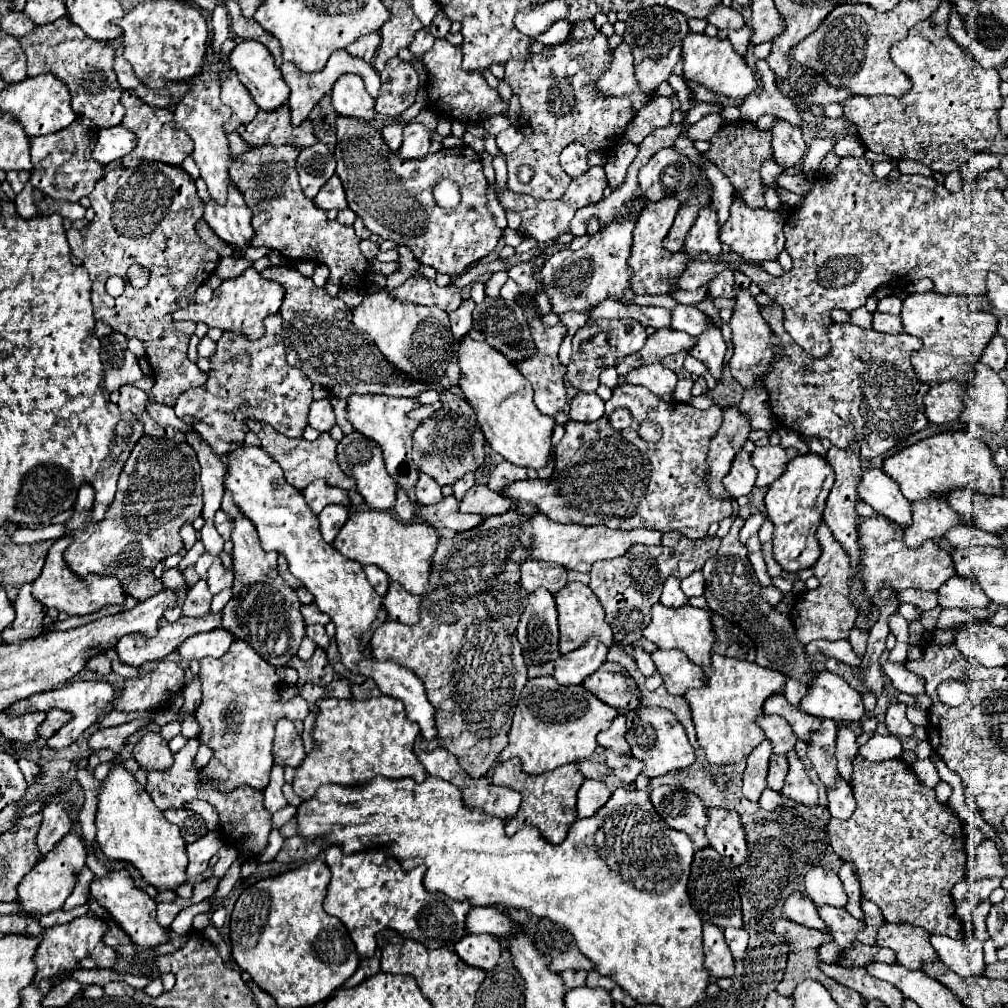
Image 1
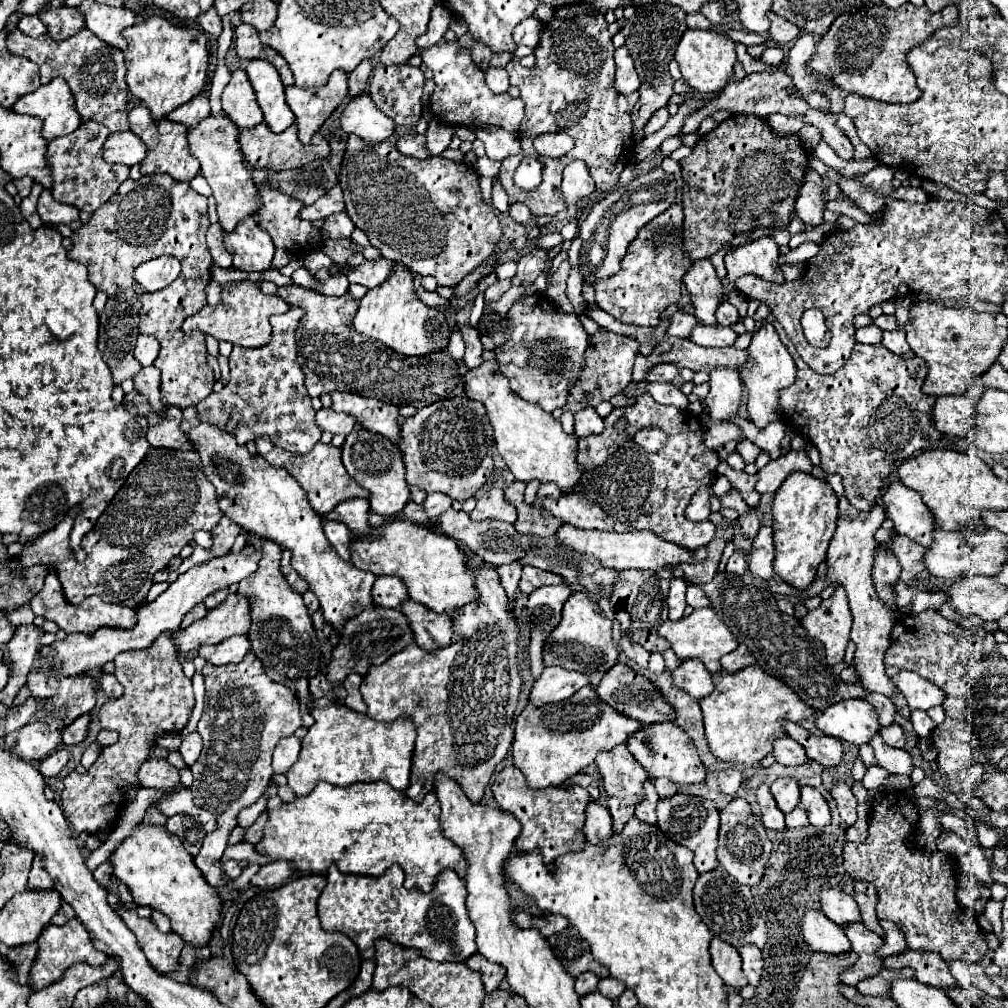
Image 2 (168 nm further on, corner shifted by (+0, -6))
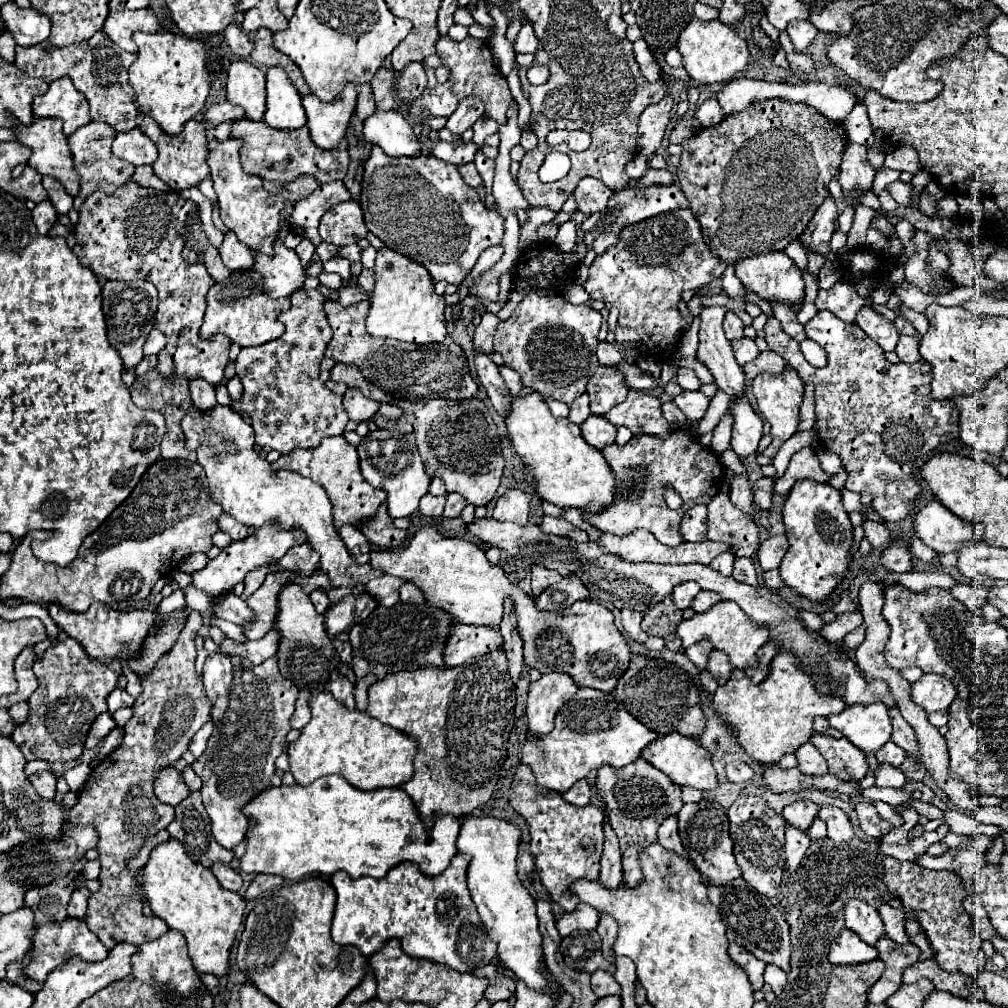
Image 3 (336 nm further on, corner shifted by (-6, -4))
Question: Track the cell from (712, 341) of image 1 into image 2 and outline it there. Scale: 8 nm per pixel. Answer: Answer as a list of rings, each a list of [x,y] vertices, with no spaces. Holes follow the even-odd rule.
[[[717,367],[709,373],[711,391],[705,397],[707,407],[711,409],[711,417],[715,421],[723,421],[737,413],[741,401],[741,379],[733,367]]]

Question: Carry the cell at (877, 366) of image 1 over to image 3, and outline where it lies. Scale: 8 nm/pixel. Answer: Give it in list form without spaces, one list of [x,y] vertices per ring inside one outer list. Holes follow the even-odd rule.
[[[817,311],[805,325],[805,331],[807,337],[819,343],[829,355],[829,363],[823,369],[805,361],[799,343],[783,333],[775,317],[769,317],[765,325],[765,341],[771,351],[785,357],[789,367],[795,369],[805,383],[813,381],[817,435],[827,449],[841,457],[849,473],[845,489],[871,493],[871,505],[883,519],[905,519],[921,495],[915,469],[925,465],[941,443],[957,437],[955,403],[935,401],[931,397],[931,373],[921,369],[921,361],[913,365],[889,363],[883,357],[883,349],[857,325],[845,325],[829,311]],[[815,371],[817,377],[813,377]]]

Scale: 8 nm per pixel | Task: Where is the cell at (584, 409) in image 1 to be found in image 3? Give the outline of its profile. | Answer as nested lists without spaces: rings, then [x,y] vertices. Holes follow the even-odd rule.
[[[591,415],[587,417],[587,421],[581,425],[581,435],[583,439],[595,447],[595,449],[605,449],[607,445],[613,445],[615,443],[615,437],[617,437],[617,427],[615,425],[609,425],[609,421],[605,421],[605,417],[597,417],[597,415]]]

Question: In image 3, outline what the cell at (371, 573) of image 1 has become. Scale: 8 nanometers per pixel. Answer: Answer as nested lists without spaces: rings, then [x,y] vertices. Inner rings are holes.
[[[405,583],[403,587],[401,587],[401,601],[403,603],[425,603],[425,597],[423,597],[423,593],[419,591],[419,587],[415,585],[415,583]]]

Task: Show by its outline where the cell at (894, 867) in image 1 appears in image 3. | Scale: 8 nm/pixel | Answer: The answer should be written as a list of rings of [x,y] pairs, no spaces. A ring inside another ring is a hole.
[[[883,855],[881,861],[885,867],[885,885],[903,901],[909,915],[917,917],[917,921],[921,923],[929,943],[937,951],[935,961],[939,963],[939,967],[949,973],[959,971],[963,975],[977,975],[983,969],[987,957],[981,947],[983,941],[975,933],[971,919],[963,909],[965,887],[961,877],[951,871],[929,871],[925,867],[919,867],[917,863],[899,861],[887,855]]]

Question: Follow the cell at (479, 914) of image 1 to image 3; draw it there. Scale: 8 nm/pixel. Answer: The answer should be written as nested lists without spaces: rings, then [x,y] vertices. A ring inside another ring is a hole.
[[[579,903],[573,913],[563,913],[563,917],[557,921],[557,929],[561,937],[565,937],[575,929],[585,929],[585,931],[597,929],[597,923],[599,923],[597,909],[587,903]]]

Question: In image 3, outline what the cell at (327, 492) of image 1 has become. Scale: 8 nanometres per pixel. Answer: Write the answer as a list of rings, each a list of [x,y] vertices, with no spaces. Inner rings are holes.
[[[383,503],[377,511],[377,515],[373,519],[369,519],[361,531],[365,533],[365,537],[369,539],[369,543],[379,545],[383,549],[391,549],[391,547],[399,547],[405,539],[407,539],[407,531],[395,529],[393,519],[387,513],[387,505]]]

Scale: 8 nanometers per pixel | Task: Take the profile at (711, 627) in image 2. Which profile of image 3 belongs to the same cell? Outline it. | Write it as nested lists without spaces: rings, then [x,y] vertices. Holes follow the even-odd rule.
[[[719,601],[715,603],[709,611],[703,613],[695,613],[691,619],[683,621],[677,627],[677,635],[683,641],[683,647],[689,647],[701,639],[707,639],[713,643],[715,649],[725,651],[733,663],[733,667],[737,669],[747,669],[747,667],[757,667],[759,665],[759,657],[757,651],[769,641],[769,629],[767,625],[757,625],[755,621],[751,621],[733,601]]]

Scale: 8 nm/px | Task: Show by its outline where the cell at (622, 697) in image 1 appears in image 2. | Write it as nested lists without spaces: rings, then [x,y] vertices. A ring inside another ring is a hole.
[[[613,665],[601,679],[601,683],[595,687],[597,695],[607,703],[611,705],[615,711],[627,715],[627,717],[633,717],[641,723],[661,723],[661,721],[673,721],[675,719],[675,713],[671,707],[667,707],[667,703],[663,703],[663,697],[659,695],[659,691],[655,691],[655,685],[633,673],[627,665]]]

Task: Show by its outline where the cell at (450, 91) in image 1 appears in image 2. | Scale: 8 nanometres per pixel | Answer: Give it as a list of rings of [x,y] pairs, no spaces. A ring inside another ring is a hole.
[[[439,41],[431,49],[423,51],[423,63],[433,71],[435,91],[429,99],[431,111],[445,123],[465,127],[497,125],[507,131],[517,131],[523,119],[523,101],[513,99],[509,93],[495,95],[485,85],[485,73],[473,63],[467,49],[457,47],[455,41]]]

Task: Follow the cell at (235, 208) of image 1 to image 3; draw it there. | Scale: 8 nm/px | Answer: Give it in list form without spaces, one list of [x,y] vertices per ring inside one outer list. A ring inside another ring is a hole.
[[[281,239],[275,245],[275,257],[265,257],[263,253],[255,253],[255,269],[263,273],[265,293],[269,297],[289,297],[299,291],[305,283],[305,269],[293,249],[287,249]]]

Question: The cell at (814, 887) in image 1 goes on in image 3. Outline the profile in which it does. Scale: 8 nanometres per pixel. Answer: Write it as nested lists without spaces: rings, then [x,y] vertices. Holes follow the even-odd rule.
[[[849,901],[845,907],[847,927],[857,933],[867,945],[875,945],[885,935],[885,923],[877,909],[865,905],[865,901]]]

